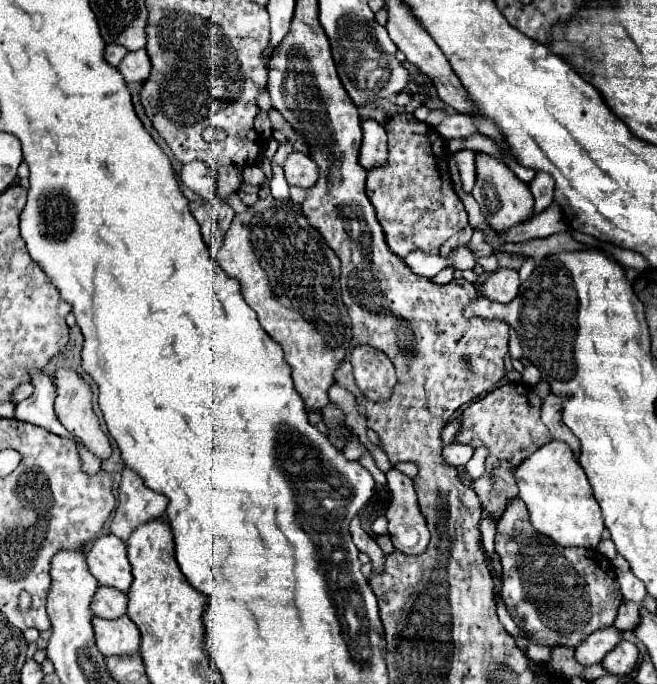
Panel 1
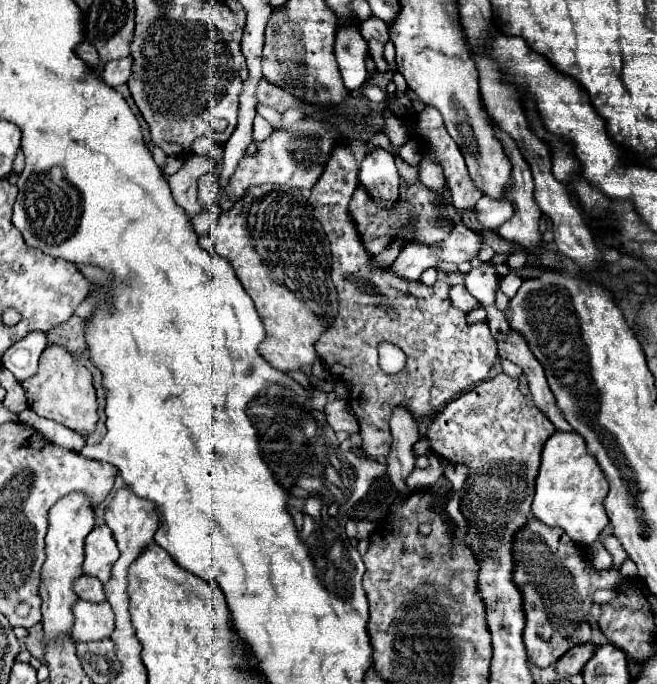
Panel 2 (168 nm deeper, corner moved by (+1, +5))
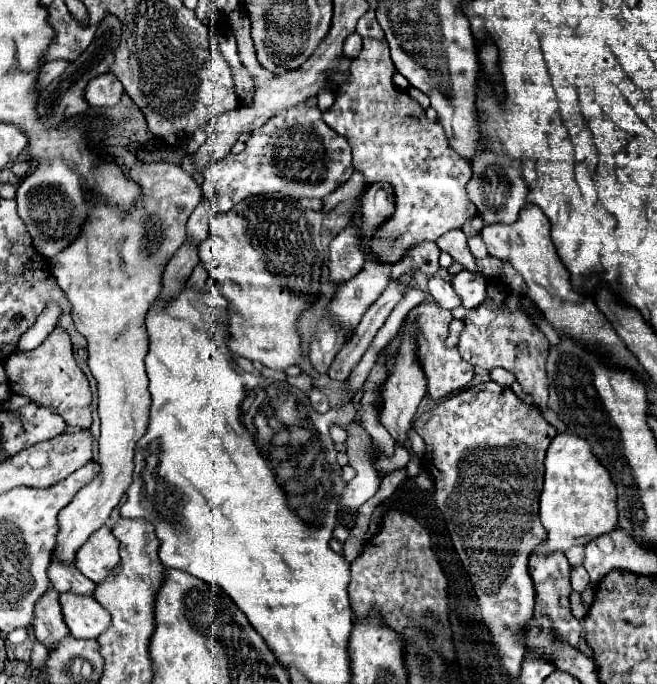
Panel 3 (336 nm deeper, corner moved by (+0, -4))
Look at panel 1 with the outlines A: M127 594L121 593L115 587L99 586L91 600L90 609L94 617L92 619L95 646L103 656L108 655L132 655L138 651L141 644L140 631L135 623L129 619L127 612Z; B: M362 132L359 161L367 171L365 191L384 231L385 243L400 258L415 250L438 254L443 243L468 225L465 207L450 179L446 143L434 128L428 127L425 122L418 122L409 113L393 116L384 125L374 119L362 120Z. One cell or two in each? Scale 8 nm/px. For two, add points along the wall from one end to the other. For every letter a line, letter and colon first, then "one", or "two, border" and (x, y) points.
A: two, border (125, 614), (114, 618), (94, 617)
B: two, border (384, 125), (383, 128), (387, 135), (387, 161), (367, 172)

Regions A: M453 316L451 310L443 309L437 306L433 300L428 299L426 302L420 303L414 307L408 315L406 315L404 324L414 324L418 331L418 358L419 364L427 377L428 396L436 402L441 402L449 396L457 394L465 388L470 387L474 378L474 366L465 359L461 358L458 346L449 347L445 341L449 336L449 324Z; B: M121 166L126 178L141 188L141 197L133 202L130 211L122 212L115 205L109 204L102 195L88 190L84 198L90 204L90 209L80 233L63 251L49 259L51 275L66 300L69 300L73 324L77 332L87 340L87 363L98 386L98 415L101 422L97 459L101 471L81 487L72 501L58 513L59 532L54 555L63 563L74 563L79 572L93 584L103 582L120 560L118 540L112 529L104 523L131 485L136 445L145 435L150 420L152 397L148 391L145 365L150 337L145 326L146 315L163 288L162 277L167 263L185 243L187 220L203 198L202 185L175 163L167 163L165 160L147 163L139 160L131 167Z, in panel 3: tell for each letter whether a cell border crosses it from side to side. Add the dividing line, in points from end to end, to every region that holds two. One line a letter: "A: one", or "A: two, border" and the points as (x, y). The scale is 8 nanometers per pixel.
A: one
B: two, border (103, 524), (80, 545), (77, 549), (76, 560), (73, 562)

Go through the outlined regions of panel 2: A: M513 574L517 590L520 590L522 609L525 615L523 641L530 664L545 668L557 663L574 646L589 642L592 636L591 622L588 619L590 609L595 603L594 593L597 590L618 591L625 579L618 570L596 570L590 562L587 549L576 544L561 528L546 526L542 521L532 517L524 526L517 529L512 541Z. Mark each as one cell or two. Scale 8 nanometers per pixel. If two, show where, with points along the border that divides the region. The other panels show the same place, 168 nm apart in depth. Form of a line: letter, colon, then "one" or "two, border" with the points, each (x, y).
A: one

